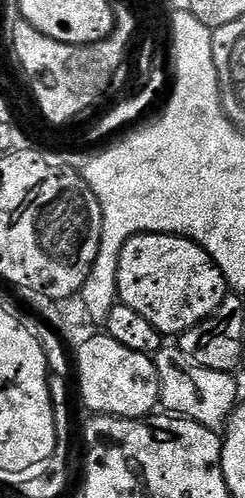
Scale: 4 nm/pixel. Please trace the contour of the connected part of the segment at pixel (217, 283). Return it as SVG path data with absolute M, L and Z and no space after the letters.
M141 233L126 243L117 260L117 296L163 335L180 335L220 307L227 282L211 255L194 241L173 233Z

